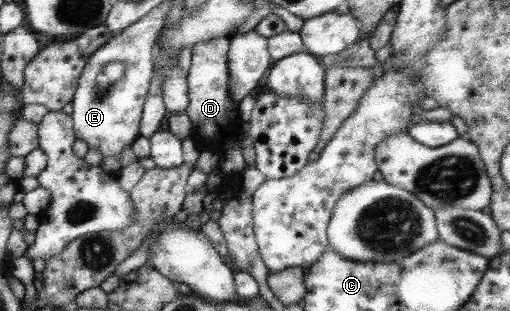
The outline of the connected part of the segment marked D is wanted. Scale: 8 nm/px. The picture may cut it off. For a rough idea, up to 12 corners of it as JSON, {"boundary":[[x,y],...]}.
{"boundary":[[226,36],[194,43],[185,115],[200,150],[238,140]]}

